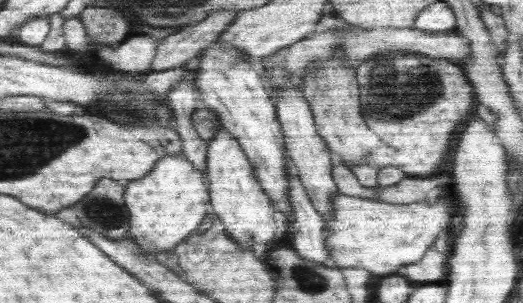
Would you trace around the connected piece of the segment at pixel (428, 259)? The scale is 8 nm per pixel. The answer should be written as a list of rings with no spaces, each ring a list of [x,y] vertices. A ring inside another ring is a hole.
[[[432,245],[426,250],[422,259],[414,263],[401,265],[395,273],[410,279],[410,281],[418,281],[418,283],[432,281],[434,283],[436,279],[443,279],[448,256],[448,253],[442,253]]]

